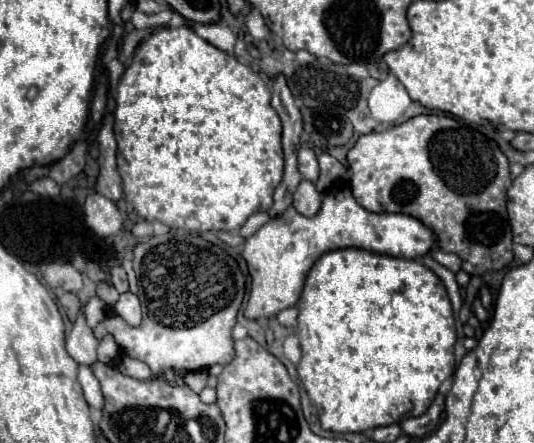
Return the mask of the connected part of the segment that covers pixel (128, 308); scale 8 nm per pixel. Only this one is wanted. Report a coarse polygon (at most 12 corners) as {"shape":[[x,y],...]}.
{"shape":[[122,292],[114,310],[130,326],[140,324],[138,296]]}

